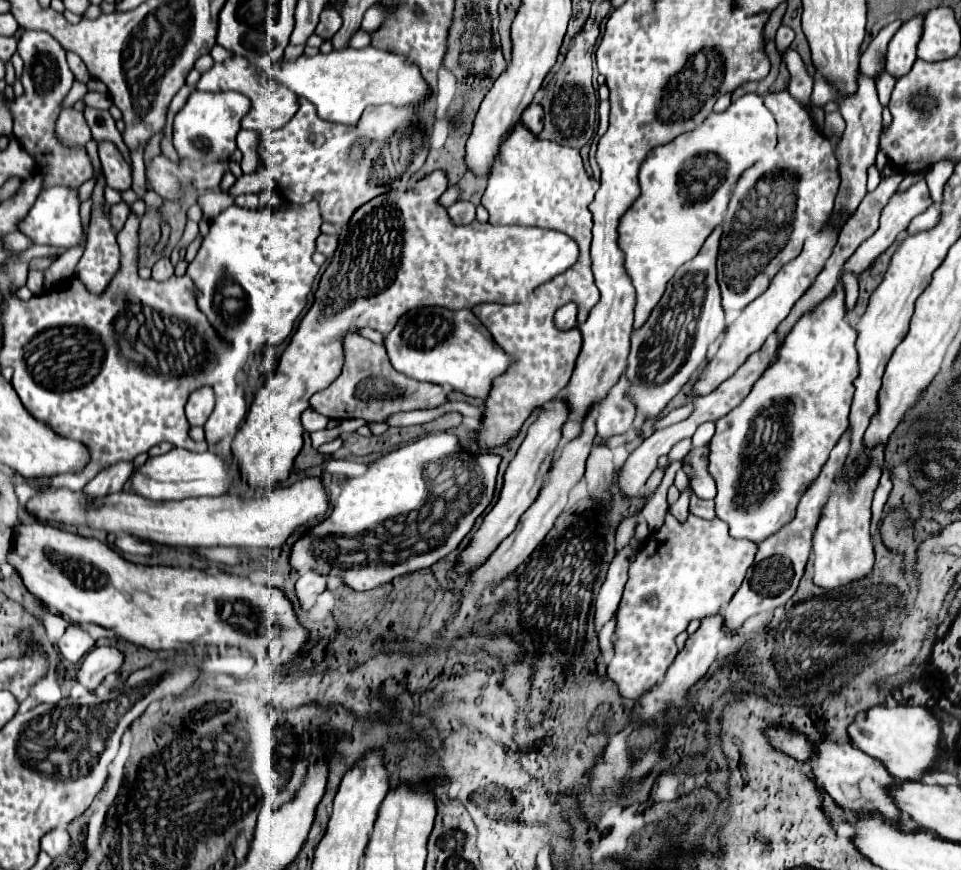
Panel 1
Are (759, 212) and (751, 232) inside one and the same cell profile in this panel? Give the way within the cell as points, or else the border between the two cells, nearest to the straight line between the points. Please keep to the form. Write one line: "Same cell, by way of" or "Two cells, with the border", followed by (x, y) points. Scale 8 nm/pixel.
Same cell, by way of (757, 222)

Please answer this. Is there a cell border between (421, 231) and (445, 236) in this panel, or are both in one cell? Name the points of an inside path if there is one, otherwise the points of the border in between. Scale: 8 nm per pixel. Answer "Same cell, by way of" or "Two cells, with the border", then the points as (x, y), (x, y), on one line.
Same cell, by way of (440, 233)

